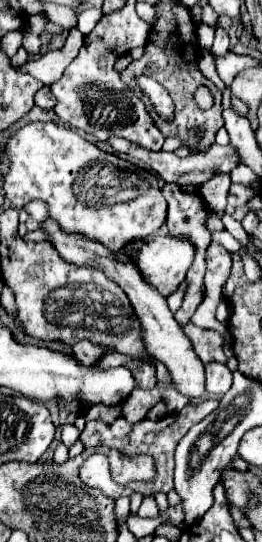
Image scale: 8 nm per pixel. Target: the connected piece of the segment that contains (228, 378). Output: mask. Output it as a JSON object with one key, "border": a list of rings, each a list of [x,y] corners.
{"border":[[[208,363],[206,365],[206,391],[210,395],[224,395],[232,387],[232,373],[226,365]]]}

